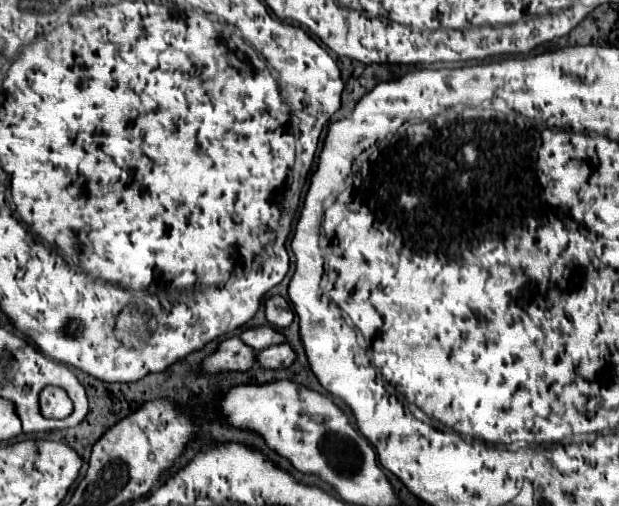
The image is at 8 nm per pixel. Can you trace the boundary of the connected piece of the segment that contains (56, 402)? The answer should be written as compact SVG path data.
M46 386L46 388L40 392L40 412L42 412L46 418L62 420L62 418L68 418L68 416L72 414L72 410L74 410L72 400L68 398L68 394L66 394L64 388Z

